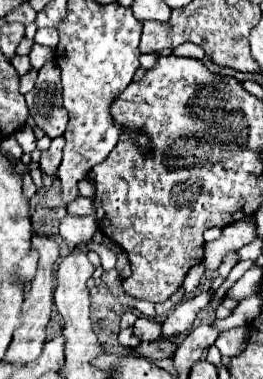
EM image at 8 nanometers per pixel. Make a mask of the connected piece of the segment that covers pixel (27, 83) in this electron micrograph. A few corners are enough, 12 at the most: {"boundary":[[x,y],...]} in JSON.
{"boundary":[[35,68],[21,77],[20,92],[34,88],[38,71]]}

